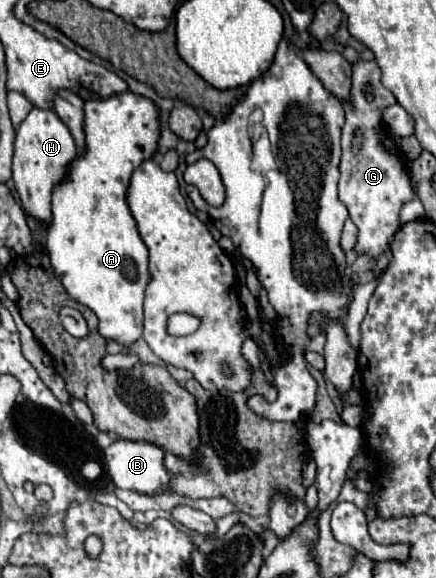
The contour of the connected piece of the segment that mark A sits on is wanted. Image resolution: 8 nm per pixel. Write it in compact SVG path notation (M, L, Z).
M121 93L121 95L115 95L107 101L85 101L85 135L87 135L87 151L85 155L77 157L69 169L69 175L63 183L59 183L53 191L53 221L49 225L49 231L47 231L47 251L49 251L49 259L51 259L51 267L53 267L53 273L61 279L65 291L69 293L69 297L85 307L89 307L97 319L99 319L99 325L97 325L97 331L107 339L107 341L117 341L121 345L131 345L135 343L141 335L143 335L143 299L145 299L145 287L149 285L149 269L147 269L147 247L145 243L141 241L139 233L137 233L137 225L135 225L135 219L127 207L127 199L125 199L125 193L127 193L127 185L129 185L129 179L131 179L131 173L145 161L145 159L151 159L155 149L157 149L157 139L159 139L159 111L155 107L153 101L145 99L145 97L139 97L135 93Z

